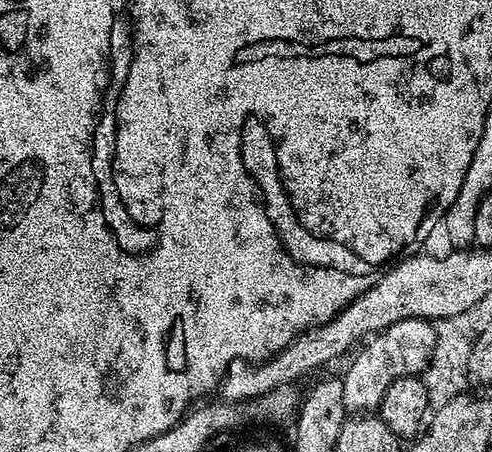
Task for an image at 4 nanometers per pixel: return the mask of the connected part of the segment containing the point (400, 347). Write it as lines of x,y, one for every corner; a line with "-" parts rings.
426,318
398,320
390,324
390,328
381,330
379,334
373,334
351,355
353,358
348,371
343,371
342,400
345,411
356,416
379,411
382,396
386,396
386,388
390,388
394,380
415,378
423,374
431,353
434,352
434,342
435,328

